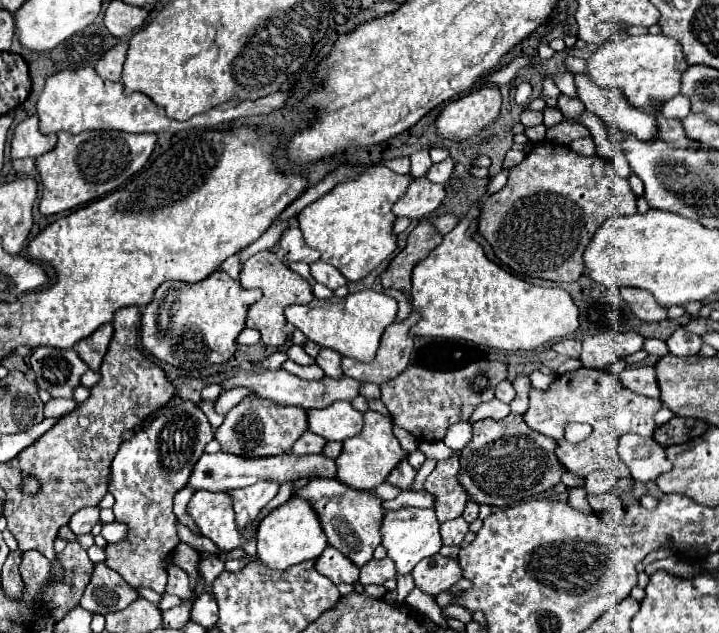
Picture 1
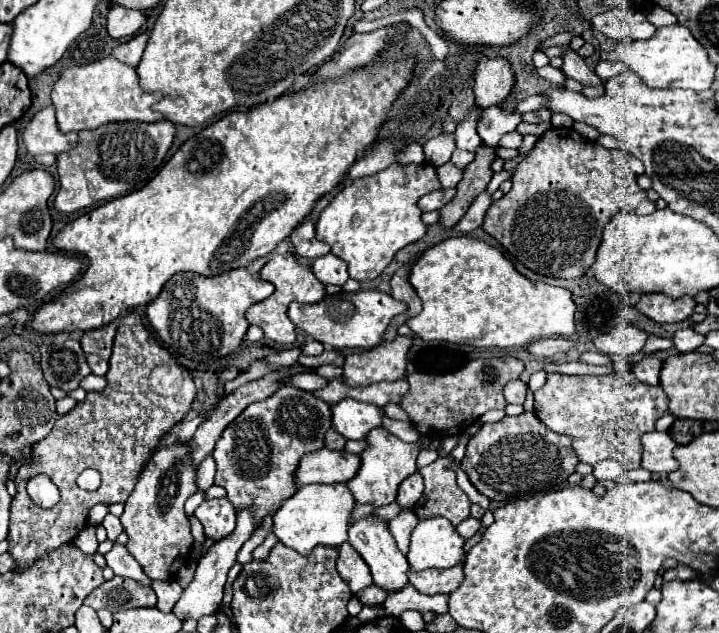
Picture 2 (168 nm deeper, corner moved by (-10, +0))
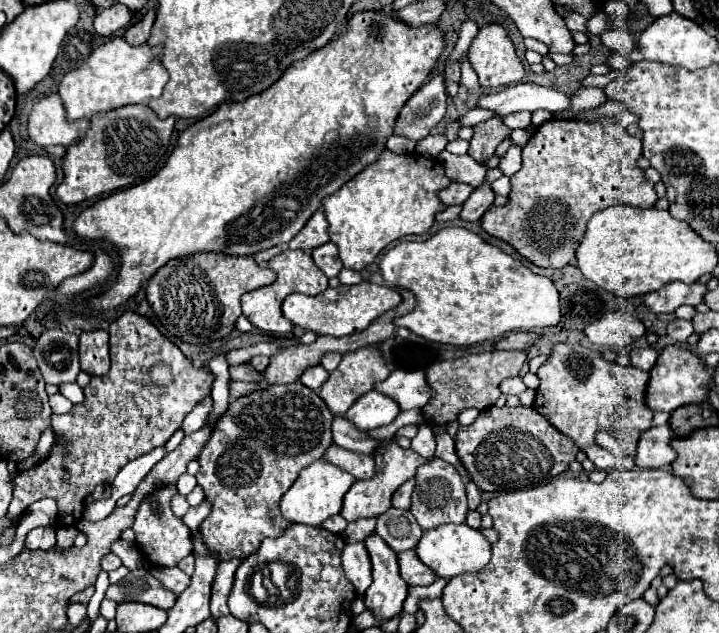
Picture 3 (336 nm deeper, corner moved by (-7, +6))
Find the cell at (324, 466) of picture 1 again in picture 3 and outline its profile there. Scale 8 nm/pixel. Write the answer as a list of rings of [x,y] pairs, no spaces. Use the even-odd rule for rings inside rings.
[[[332,445],[326,451],[324,459],[328,459],[334,465],[342,467],[350,475],[354,475],[356,479],[370,479],[370,477],[374,477],[376,465],[374,465],[374,457],[372,455],[362,455],[362,453],[354,453],[354,451],[342,449],[338,445]]]

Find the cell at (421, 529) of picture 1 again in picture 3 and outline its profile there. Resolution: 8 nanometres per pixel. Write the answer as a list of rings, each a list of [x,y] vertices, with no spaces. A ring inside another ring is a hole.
[[[466,523],[440,525],[438,529],[426,531],[422,535],[420,543],[416,545],[416,553],[418,553],[420,561],[424,565],[428,565],[442,579],[452,579],[452,577],[464,575],[464,573],[476,573],[476,571],[484,569],[484,565],[488,565],[490,555],[492,555],[490,543],[486,541],[486,537],[478,529],[468,527]]]

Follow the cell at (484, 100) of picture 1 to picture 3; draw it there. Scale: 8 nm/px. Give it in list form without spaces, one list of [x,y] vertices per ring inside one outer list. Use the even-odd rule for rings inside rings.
[[[482,25],[474,37],[468,59],[484,89],[498,89],[522,81],[524,65],[518,59],[508,31],[502,25]]]

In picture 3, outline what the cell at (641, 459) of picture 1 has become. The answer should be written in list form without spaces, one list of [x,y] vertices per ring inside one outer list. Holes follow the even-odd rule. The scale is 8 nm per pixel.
[[[668,425],[650,427],[648,431],[644,431],[640,435],[638,449],[634,455],[636,467],[640,467],[640,469],[668,467],[676,459],[676,453],[670,447],[672,439],[674,439],[674,433]]]

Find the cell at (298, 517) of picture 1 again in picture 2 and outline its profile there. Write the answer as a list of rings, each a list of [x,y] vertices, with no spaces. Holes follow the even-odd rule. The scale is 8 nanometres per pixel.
[[[343,483],[335,485],[305,485],[297,489],[293,497],[283,501],[281,509],[273,515],[273,533],[279,543],[295,549],[299,555],[307,557],[317,545],[339,547],[347,541],[347,529],[355,499]]]

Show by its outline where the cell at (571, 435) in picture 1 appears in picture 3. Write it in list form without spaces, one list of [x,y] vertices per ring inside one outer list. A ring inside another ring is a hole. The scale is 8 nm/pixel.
[[[490,407],[472,425],[460,425],[454,443],[460,461],[478,489],[498,493],[542,485],[564,473],[578,453],[576,443],[564,437],[534,407]]]

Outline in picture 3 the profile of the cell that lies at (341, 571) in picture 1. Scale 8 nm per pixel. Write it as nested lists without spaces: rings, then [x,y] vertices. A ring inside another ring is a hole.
[[[348,543],[342,553],[342,567],[346,577],[356,587],[358,595],[364,595],[366,589],[372,585],[372,563],[364,543]]]

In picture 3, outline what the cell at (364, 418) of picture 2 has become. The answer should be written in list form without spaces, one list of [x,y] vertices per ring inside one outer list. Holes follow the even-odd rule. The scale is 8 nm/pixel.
[[[372,389],[348,409],[346,419],[350,419],[362,431],[372,431],[376,427],[392,423],[398,417],[398,413],[400,407],[394,399]]]

